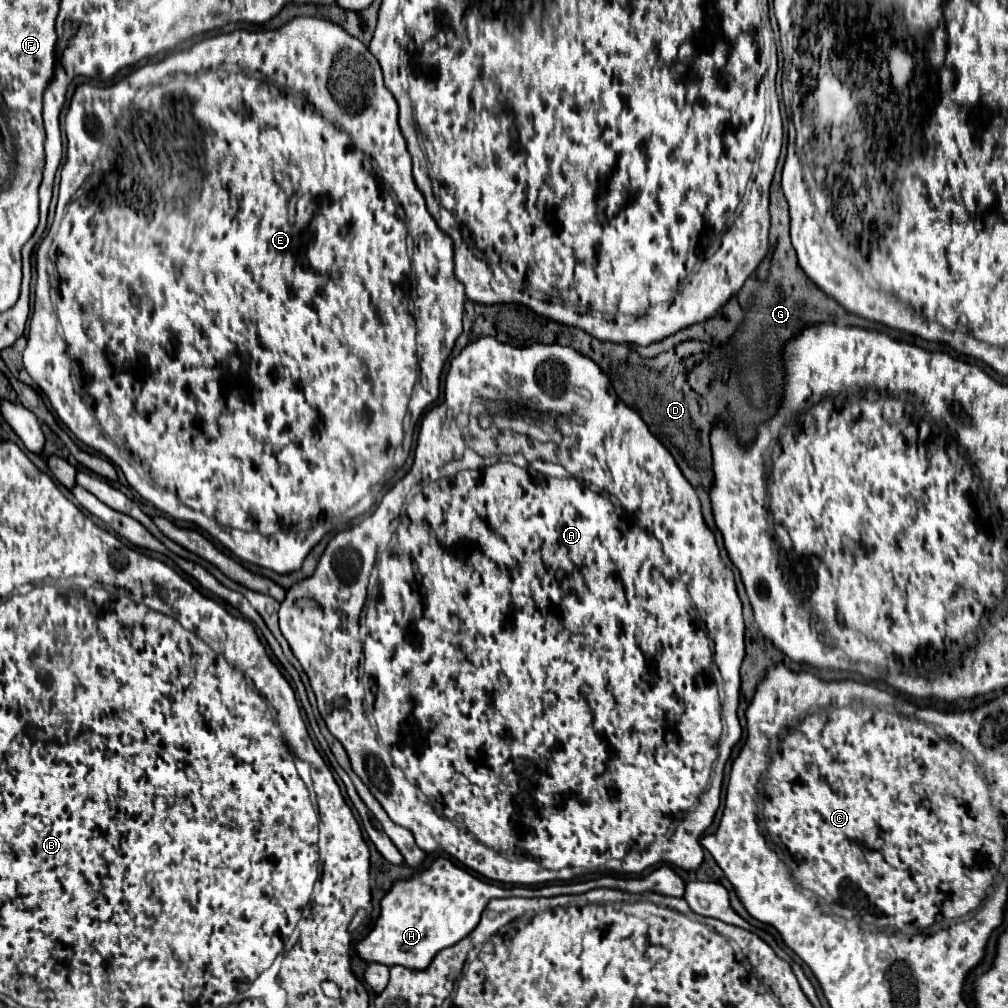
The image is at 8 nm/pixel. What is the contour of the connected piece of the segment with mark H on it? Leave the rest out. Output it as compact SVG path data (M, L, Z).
M436 858L430 868L424 872L416 872L410 880L400 880L392 886L392 890L380 902L380 916L374 924L374 930L356 944L356 952L366 962L380 962L386 966L408 966L416 970L424 970L430 966L432 958L448 946L454 946L462 938L466 938L480 922L480 914L492 898L508 898L508 896L558 896L558 894L582 894L592 888L616 888L624 892L656 892L662 896L684 896L684 880L670 868L660 866L648 876L642 878L616 878L616 876L602 876L588 882L568 882L550 884L542 888L528 888L528 886L512 886L502 888L492 882L484 882L478 876L470 874L466 868L456 866L450 858Z

